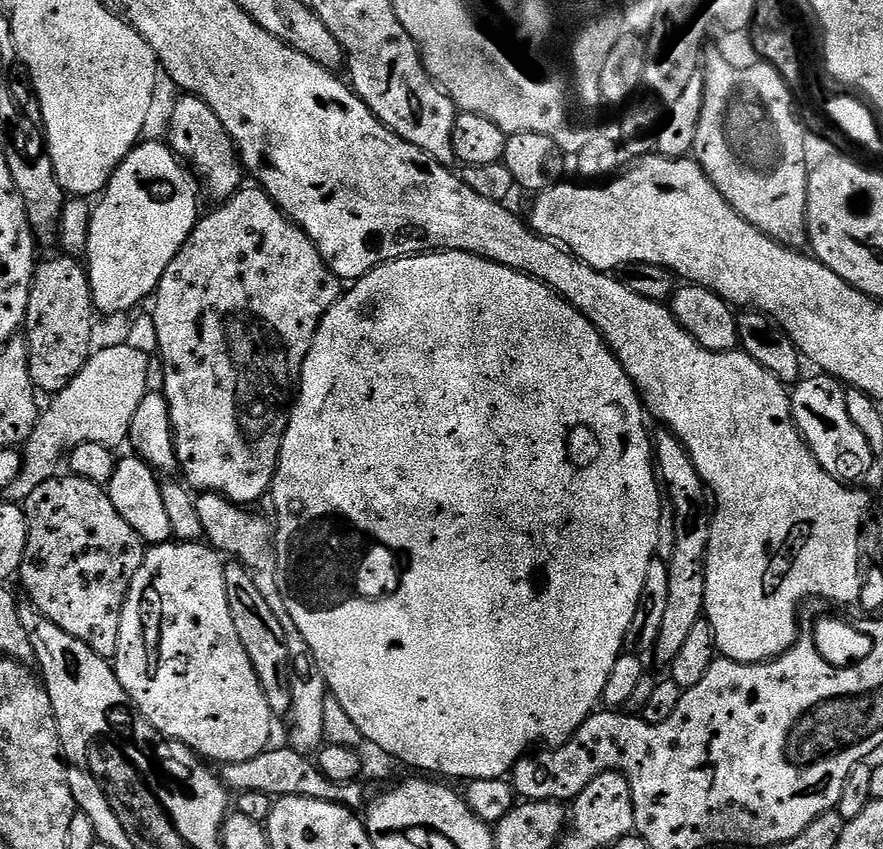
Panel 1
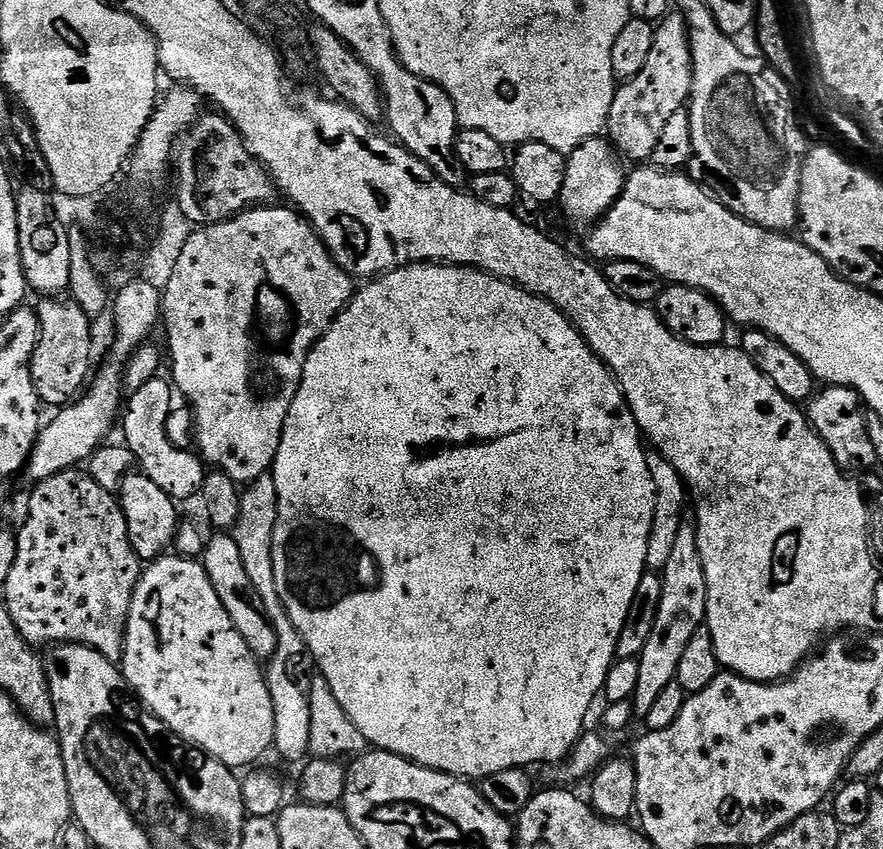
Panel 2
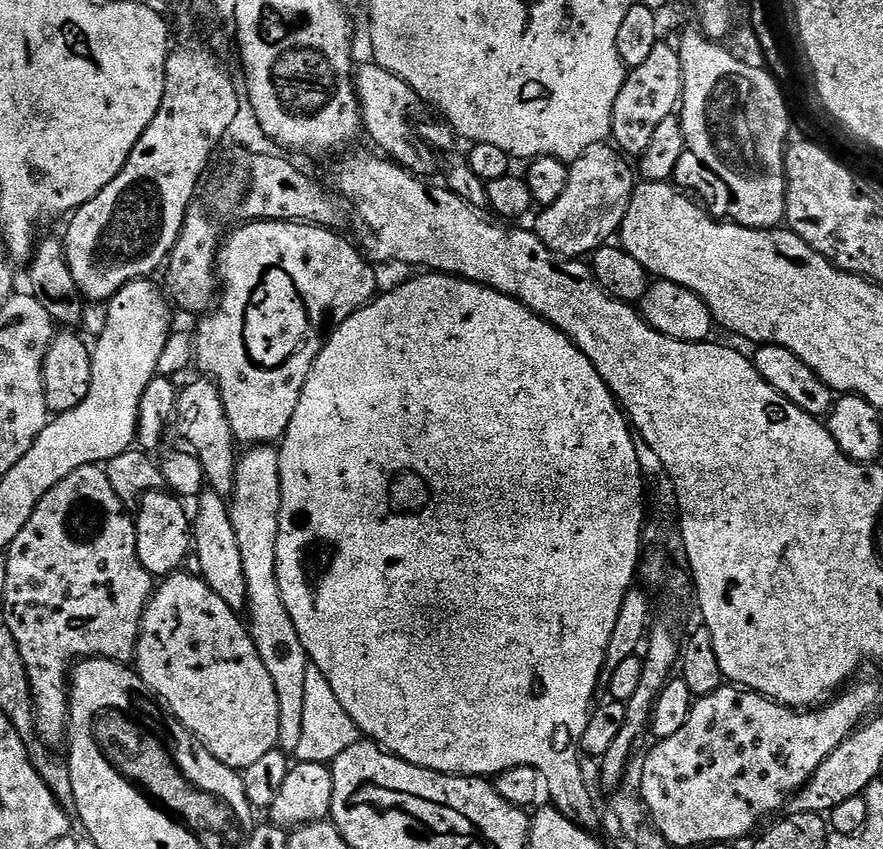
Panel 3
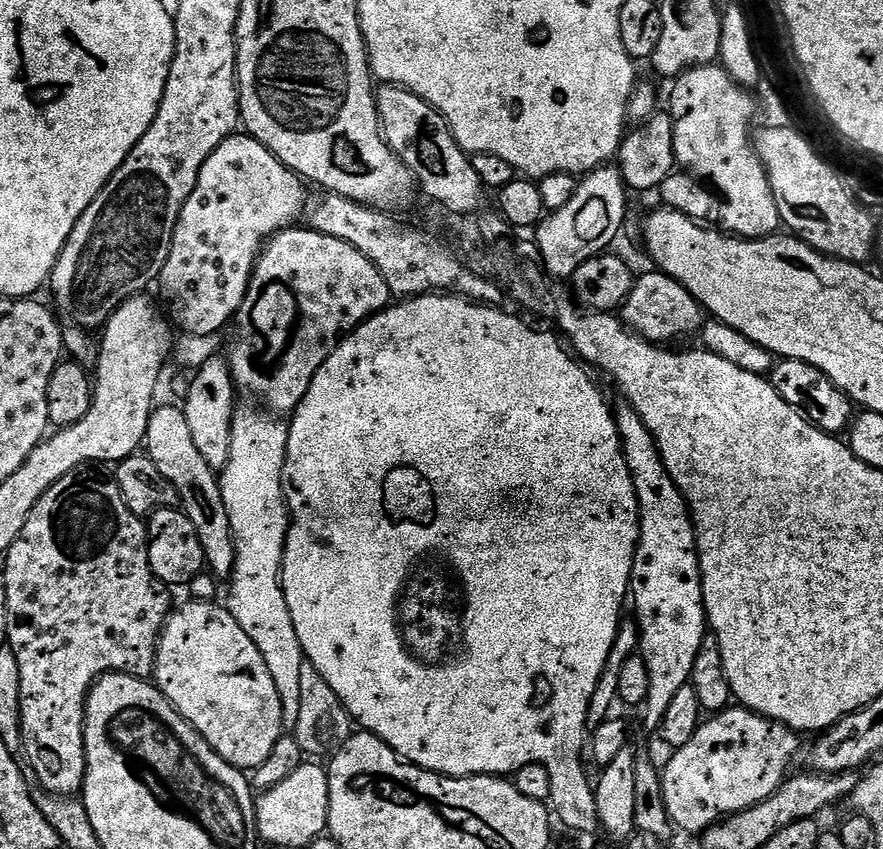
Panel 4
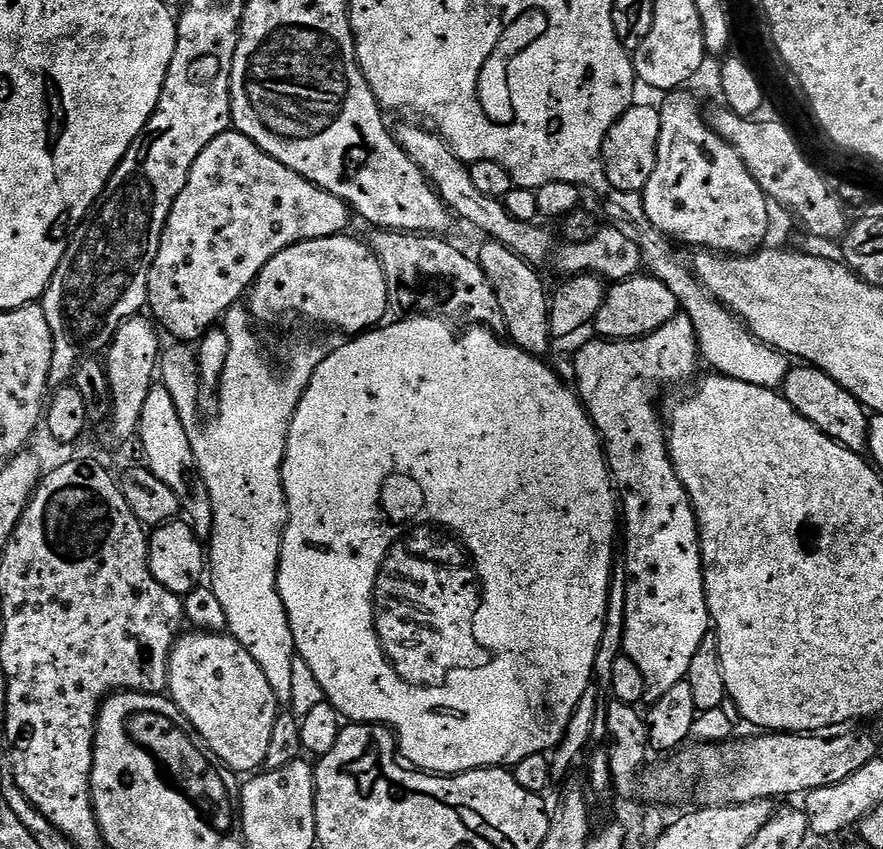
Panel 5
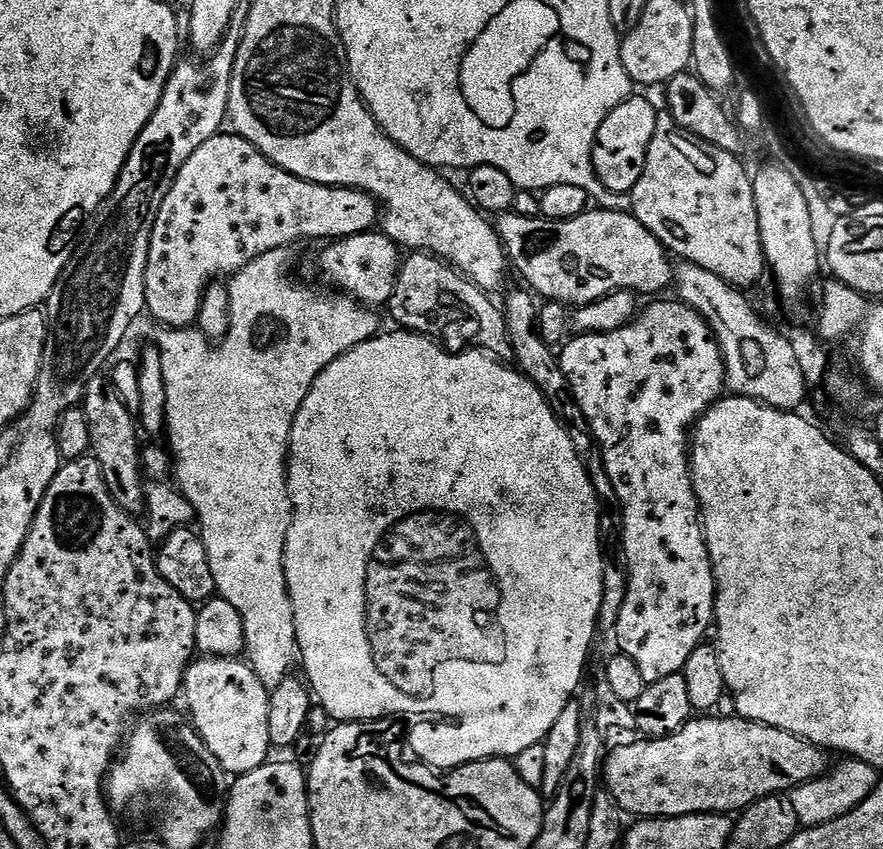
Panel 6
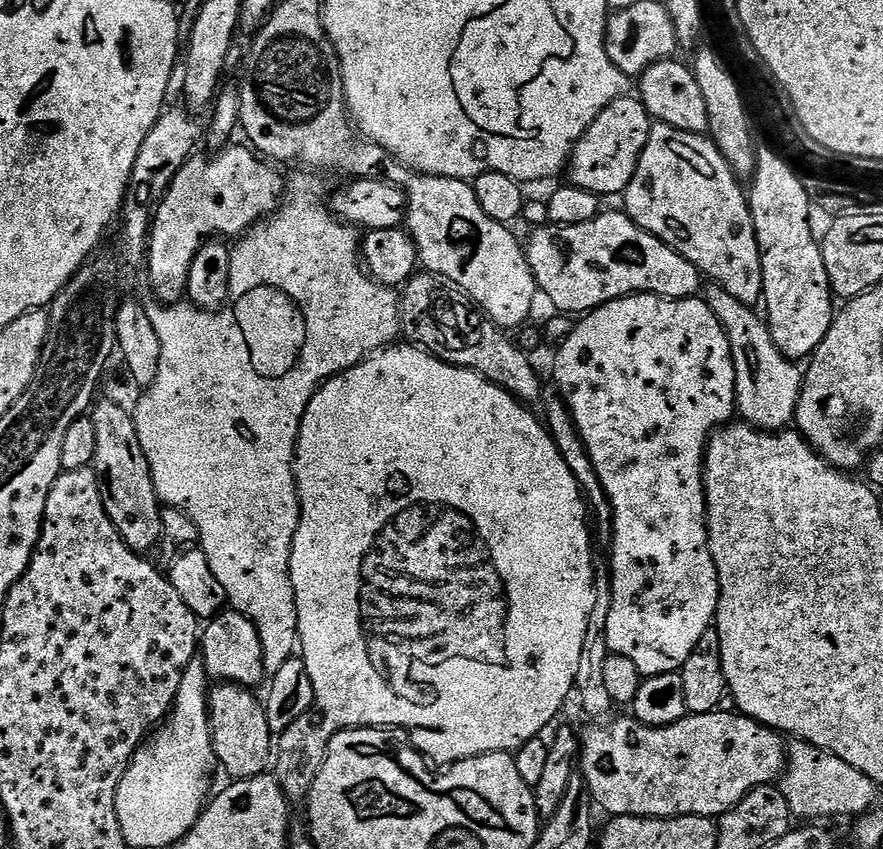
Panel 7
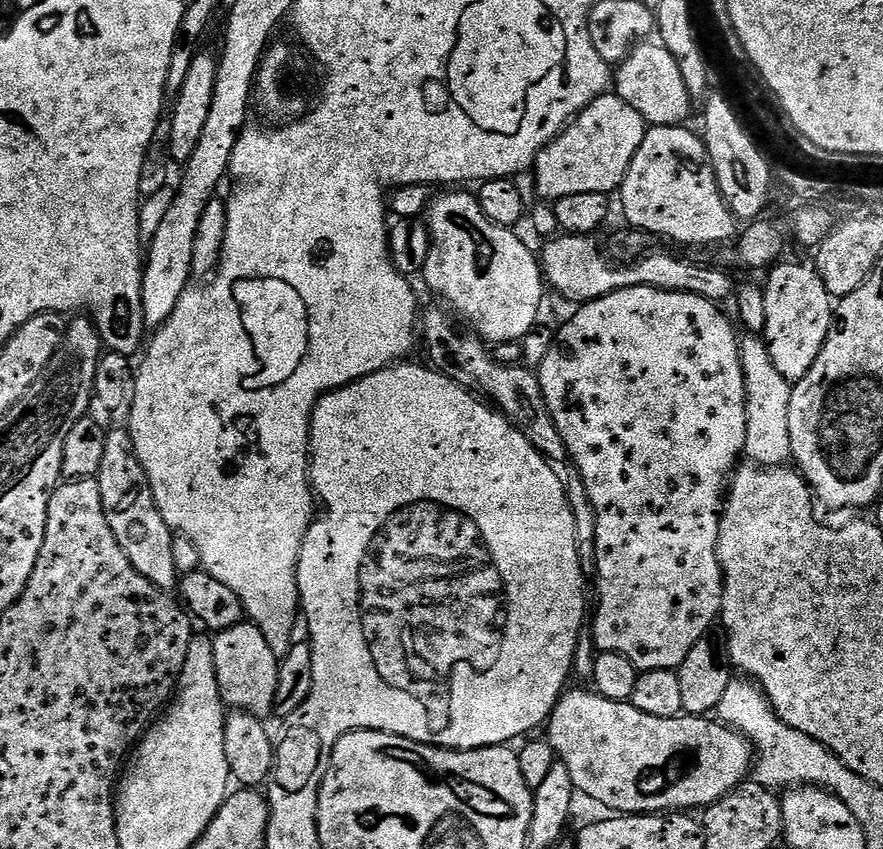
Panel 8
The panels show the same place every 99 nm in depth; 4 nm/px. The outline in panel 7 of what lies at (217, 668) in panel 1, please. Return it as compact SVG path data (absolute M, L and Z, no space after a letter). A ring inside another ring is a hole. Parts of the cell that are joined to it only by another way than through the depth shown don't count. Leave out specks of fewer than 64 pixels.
M231 682L216 687L208 697L208 711L212 714L212 741L219 767L225 768L229 777L237 780L265 775L274 760L274 735L261 697L256 697L255 691Z

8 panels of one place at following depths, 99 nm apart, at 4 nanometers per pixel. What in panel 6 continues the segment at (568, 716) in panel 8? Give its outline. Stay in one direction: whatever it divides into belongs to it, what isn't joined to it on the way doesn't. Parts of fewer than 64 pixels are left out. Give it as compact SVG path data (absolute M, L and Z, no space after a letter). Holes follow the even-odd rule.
M731 715L721 720L693 718L673 736L636 738L633 744L624 742L613 747L605 755L602 765L603 787L615 798L618 807L632 818L689 816L699 812L736 814L749 808L755 800L791 793L793 788L816 780L829 771L830 756L825 749L817 748L809 740L798 738L786 730Z

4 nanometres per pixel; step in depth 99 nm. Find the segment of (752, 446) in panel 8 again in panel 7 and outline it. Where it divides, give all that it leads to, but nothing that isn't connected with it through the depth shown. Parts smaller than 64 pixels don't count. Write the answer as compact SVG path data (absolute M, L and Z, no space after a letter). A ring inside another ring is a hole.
M715 286L709 289L706 292L708 305L710 310L714 310L714 318L722 322L726 338L730 342L736 371L736 407L743 423L765 432L787 429L796 419L802 383L801 369L796 369L797 365L775 345L768 329L768 321L756 308L738 302L738 298L726 294L726 290Z

